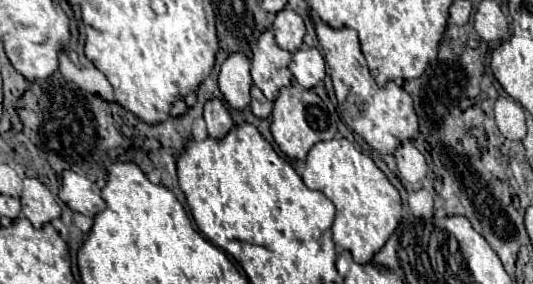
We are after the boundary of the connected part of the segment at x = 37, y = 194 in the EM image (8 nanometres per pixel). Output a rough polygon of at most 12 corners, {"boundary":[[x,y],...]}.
{"boundary":[[24,178],[22,214],[34,228],[60,218],[60,206],[36,178]]}

